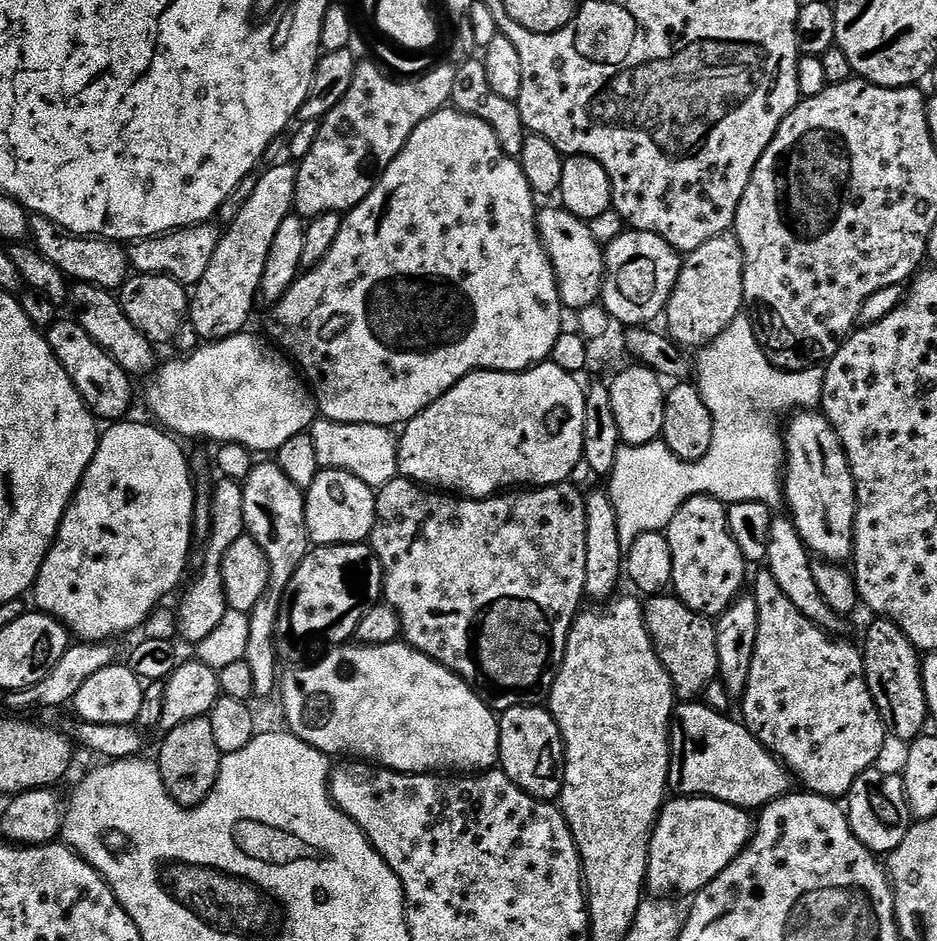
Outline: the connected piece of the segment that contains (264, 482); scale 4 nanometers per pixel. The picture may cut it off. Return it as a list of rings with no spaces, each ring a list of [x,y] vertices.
[[[274,462],[257,465],[243,487],[243,514],[247,533],[252,536],[267,556],[270,566],[270,578],[267,590],[248,613],[249,636],[244,659],[253,673],[255,699],[268,698],[278,688],[278,670],[276,672],[275,632],[277,615],[280,612],[281,598],[293,577],[294,570],[304,560],[310,550],[310,541],[305,526],[304,492],[289,479]]]

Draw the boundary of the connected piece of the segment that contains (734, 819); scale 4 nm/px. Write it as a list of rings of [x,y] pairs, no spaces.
[[[694,795],[669,799],[660,810],[660,816],[656,819],[650,838],[647,891],[662,898],[671,895],[672,891],[689,892],[689,894],[701,892],[711,880],[722,874],[722,870],[728,868],[729,861],[747,848],[749,840],[754,835],[754,820],[748,816],[751,815],[745,809],[728,805],[710,796]]]

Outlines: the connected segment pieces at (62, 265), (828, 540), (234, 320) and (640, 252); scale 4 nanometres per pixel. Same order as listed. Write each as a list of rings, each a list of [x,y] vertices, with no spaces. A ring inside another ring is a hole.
[[[43,218],[35,221],[30,236],[34,241],[34,247],[46,259],[54,262],[54,266],[58,266],[58,270],[64,273],[69,281],[91,284],[93,288],[107,288],[109,290],[118,290],[128,281],[130,275],[128,254],[115,240],[73,236],[63,230],[58,230],[51,220]]]
[[[808,410],[794,420],[797,434],[794,442],[786,448],[786,500],[792,507],[791,519],[800,531],[800,539],[804,541],[805,549],[809,553],[817,552],[820,558],[831,562],[848,562],[852,559],[852,535],[854,534],[854,522],[856,521],[856,483],[852,477],[852,471],[848,465],[848,459],[844,448],[840,445],[838,434],[832,429],[827,416]]]
[[[291,163],[288,164],[276,164],[264,173],[259,173],[254,192],[246,199],[238,218],[223,229],[218,246],[214,250],[214,258],[210,258],[210,266],[206,266],[206,274],[202,274],[202,278],[194,286],[188,306],[187,323],[197,332],[201,341],[225,340],[231,336],[241,335],[247,329],[244,327],[252,316],[252,307],[258,304],[262,274],[266,270],[266,258],[270,254],[274,234],[278,234],[278,226],[282,226],[286,217],[293,215],[294,212],[297,169]]]
[[[626,230],[612,245],[607,245],[604,258],[602,305],[611,319],[623,326],[648,326],[665,315],[668,299],[676,289],[682,267],[681,253],[658,234]]]

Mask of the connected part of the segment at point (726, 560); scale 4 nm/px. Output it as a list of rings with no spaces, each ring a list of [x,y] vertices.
[[[694,496],[674,514],[666,529],[667,551],[672,557],[671,587],[690,610],[717,618],[741,595],[746,559],[730,527],[730,512],[710,496]]]

